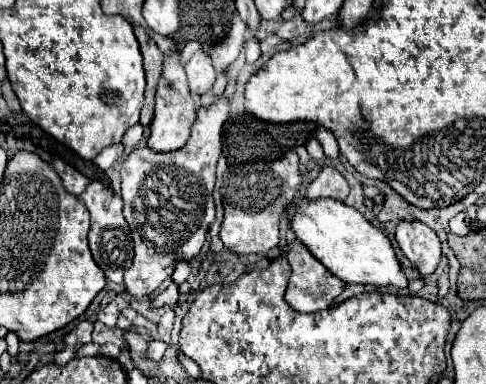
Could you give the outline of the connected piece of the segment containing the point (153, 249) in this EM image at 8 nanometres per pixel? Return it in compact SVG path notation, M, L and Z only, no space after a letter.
M221 96L207 110L197 110L197 120L191 130L189 142L175 152L155 152L151 148L137 148L121 164L121 188L125 202L125 220L131 228L135 242L135 258L131 268L125 272L125 288L131 298L145 298L153 294L159 284L173 274L179 260L193 260L201 246L205 244L205 234L209 224L215 220L213 204L213 184L215 184L215 166L221 156L221 132L229 114L229 102Z

